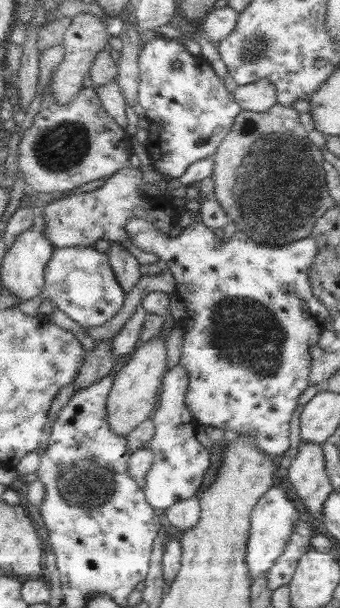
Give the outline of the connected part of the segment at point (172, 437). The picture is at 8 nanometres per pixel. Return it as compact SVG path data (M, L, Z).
M181 364L165 372L159 395L159 406L151 418L155 428L155 437L147 447L154 461L146 475L144 492L146 502L153 509L166 510L181 500L194 498L203 484L207 470L211 468L211 454L196 438L199 422L191 415L191 411L185 404L188 384L189 376Z

